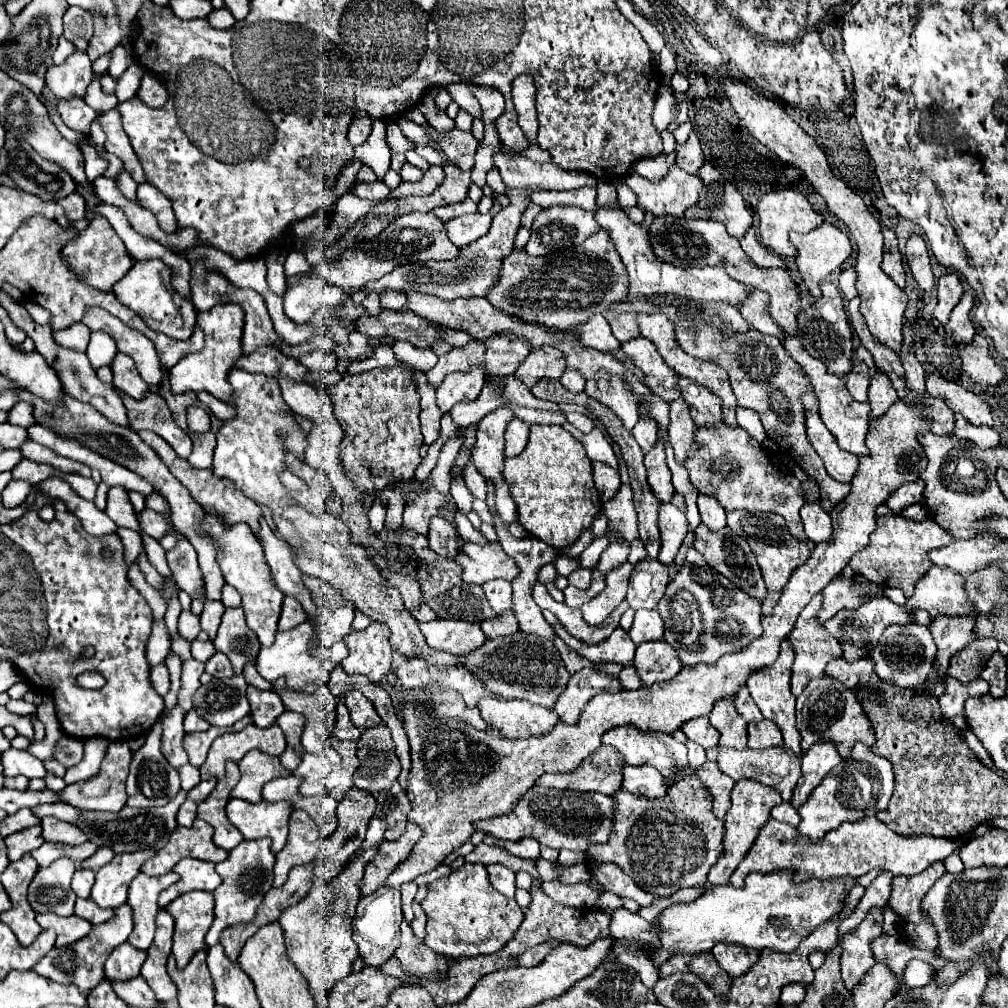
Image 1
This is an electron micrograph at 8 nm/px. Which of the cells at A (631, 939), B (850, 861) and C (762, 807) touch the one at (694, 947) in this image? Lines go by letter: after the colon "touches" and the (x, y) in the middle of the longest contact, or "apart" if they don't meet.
A: touches (659, 938)
B: touches (793, 877)
C: touches (718, 885)

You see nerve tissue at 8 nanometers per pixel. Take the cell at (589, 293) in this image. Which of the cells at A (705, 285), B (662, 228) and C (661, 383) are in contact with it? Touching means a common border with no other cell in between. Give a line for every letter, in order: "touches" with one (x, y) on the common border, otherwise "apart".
A: touches (620, 258)
B: apart
C: touches (630, 339)

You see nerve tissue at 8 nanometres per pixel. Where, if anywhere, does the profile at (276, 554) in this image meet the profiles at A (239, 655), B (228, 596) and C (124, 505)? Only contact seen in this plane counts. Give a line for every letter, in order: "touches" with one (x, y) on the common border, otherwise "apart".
A: apart
B: apart
C: apart

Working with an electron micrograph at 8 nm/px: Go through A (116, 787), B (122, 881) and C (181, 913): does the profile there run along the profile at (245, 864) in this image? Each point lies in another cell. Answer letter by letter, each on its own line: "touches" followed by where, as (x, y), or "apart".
A: apart
B: apart
C: touches (212, 921)

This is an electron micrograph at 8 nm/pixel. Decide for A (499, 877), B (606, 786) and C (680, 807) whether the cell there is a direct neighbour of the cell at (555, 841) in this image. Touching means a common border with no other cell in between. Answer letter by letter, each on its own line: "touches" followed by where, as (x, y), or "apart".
A: apart
B: touches (573, 789)
C: touches (611, 828)

